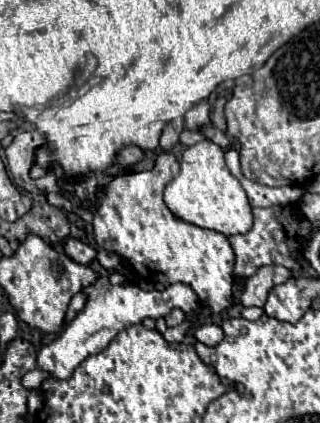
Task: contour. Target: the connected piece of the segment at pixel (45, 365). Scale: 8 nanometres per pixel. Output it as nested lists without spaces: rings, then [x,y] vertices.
[[[99,276],[95,284],[83,288],[83,294],[87,296],[83,310],[61,330],[61,334],[51,344],[45,344],[37,356],[39,368],[47,370],[51,376],[61,380],[71,378],[73,370],[87,356],[99,354],[103,348],[107,348],[109,342],[117,336],[117,332],[121,332],[123,328],[139,324],[143,322],[143,318],[157,320],[161,316],[167,316],[173,308],[181,308],[187,314],[197,310],[197,296],[187,284],[171,284],[161,292],[161,290],[143,290],[133,282],[113,286],[107,276]]]

